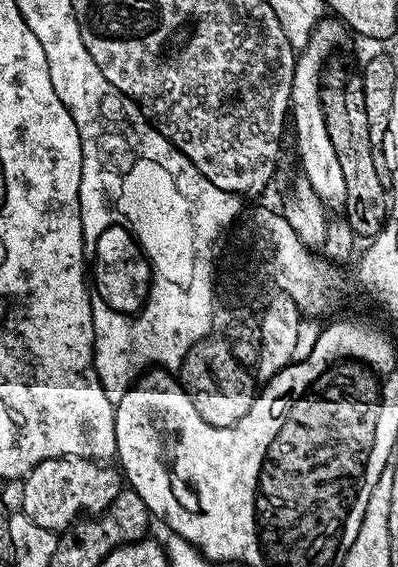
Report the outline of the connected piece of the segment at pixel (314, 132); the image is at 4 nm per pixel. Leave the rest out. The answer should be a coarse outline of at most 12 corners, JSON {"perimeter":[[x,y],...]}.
{"perimeter":[[322,18],[300,49],[291,132],[303,179],[330,209],[345,179],[327,134],[321,74],[345,40],[340,19]]}

